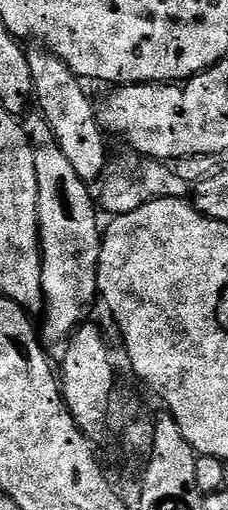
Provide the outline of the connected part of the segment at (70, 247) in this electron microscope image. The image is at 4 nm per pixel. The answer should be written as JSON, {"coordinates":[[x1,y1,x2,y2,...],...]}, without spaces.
{"coordinates":[[33,114,25,116,24,126,32,149,32,162,36,165,38,186,38,245,42,248,42,302,44,316,46,315,42,327,40,323,40,335,47,344,61,344,69,340,70,336,87,322,86,314,89,313,94,299,96,303,99,298,98,262,103,232,100,230,100,223,98,227,100,211,91,188,77,175,76,169,72,169,72,164,65,159,60,145,56,145,56,133,52,133,52,125,48,125,42,114]]}

